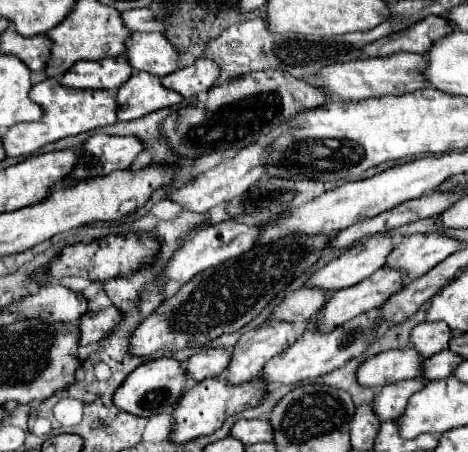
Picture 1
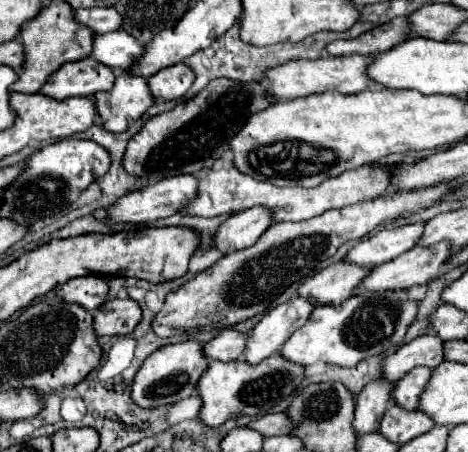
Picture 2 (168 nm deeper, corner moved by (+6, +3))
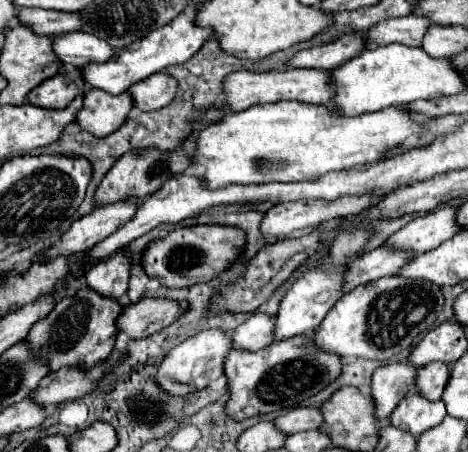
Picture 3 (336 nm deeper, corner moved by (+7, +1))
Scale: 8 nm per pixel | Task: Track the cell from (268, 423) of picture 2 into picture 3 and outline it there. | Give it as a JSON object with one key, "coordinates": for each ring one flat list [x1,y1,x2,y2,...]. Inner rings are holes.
{"coordinates":[[294,408,274,420,276,428,284,434,296,434,304,430,316,430,322,424,322,414,318,408]]}

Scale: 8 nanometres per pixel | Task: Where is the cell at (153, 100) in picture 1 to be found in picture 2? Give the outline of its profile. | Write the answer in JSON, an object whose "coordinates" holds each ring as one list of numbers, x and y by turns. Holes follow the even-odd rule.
{"coordinates":[[121,74,109,92,97,92,93,100,101,126,107,132,123,132,125,122,139,120,155,102,149,94,147,80,131,74]]}

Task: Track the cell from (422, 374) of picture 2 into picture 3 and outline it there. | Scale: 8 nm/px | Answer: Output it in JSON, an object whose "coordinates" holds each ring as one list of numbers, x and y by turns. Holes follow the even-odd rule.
{"coordinates":[[432,362,424,368,418,368,414,392,420,392,420,396,424,396,426,400,436,402,442,396,448,376,450,376,450,368,448,368,448,364,442,364,442,362]]}

